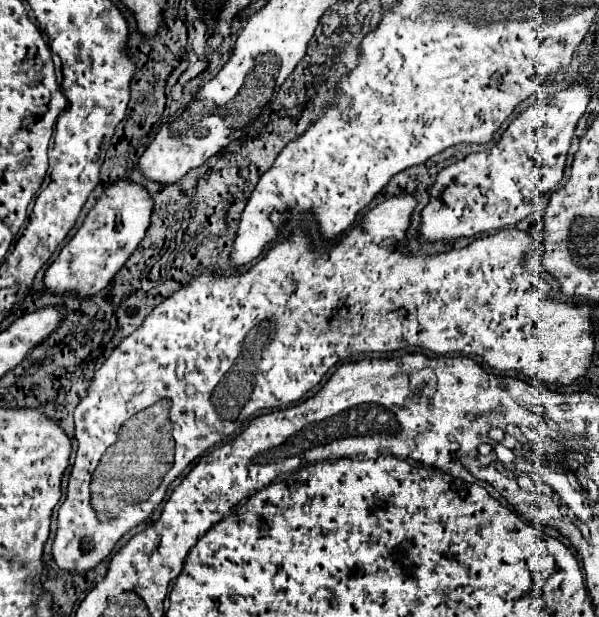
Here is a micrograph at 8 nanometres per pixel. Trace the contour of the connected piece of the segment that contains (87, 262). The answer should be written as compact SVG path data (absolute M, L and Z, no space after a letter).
M118 178L110 182L94 208L86 214L84 224L78 228L76 236L60 250L58 258L46 270L46 288L56 294L74 290L80 298L88 298L106 288L116 272L130 258L130 254L136 250L136 246L142 242L150 226L152 208L152 198L140 184L128 178Z

